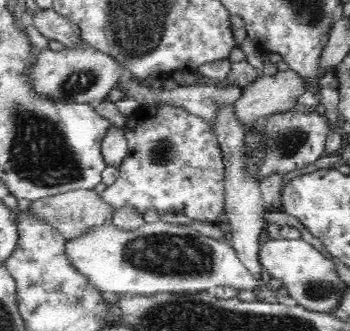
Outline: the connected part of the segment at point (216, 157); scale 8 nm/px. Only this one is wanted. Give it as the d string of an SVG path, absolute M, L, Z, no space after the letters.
M160 103L139 107L126 119L122 128L127 139L128 153L119 166L118 180L100 193L104 201L108 201L115 209L131 205L144 214L153 207L161 215L180 213L192 221L215 223L220 215L224 215L226 167L214 123L201 115L190 114L184 106Z

